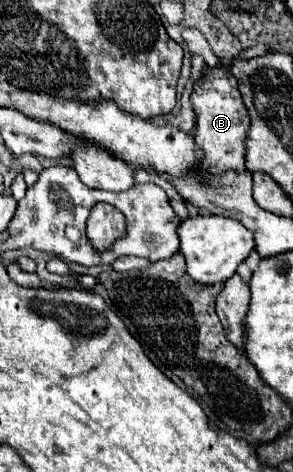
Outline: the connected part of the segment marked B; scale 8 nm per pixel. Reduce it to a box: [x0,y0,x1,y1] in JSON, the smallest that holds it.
[192,68,250,172]

